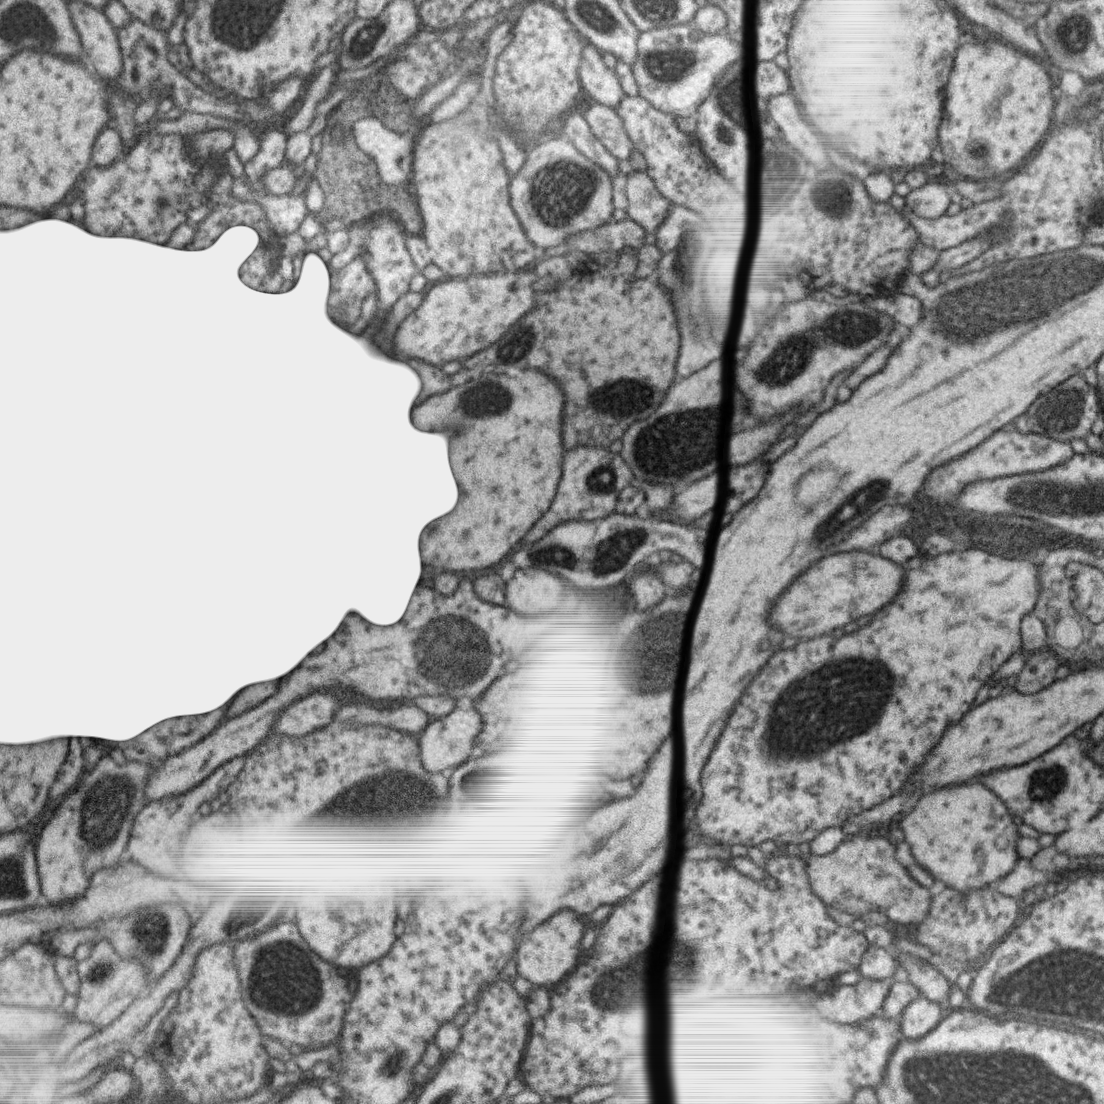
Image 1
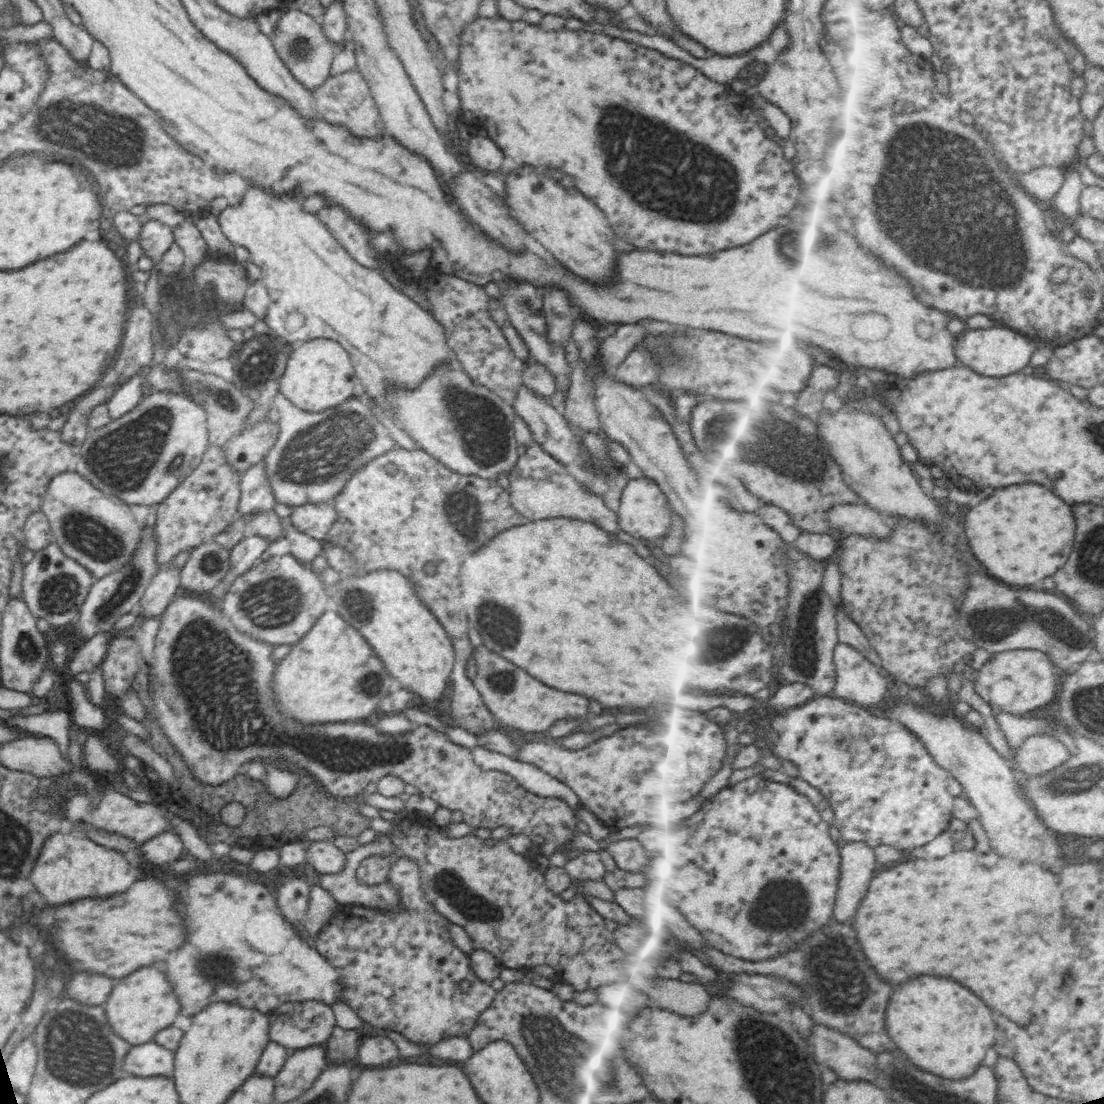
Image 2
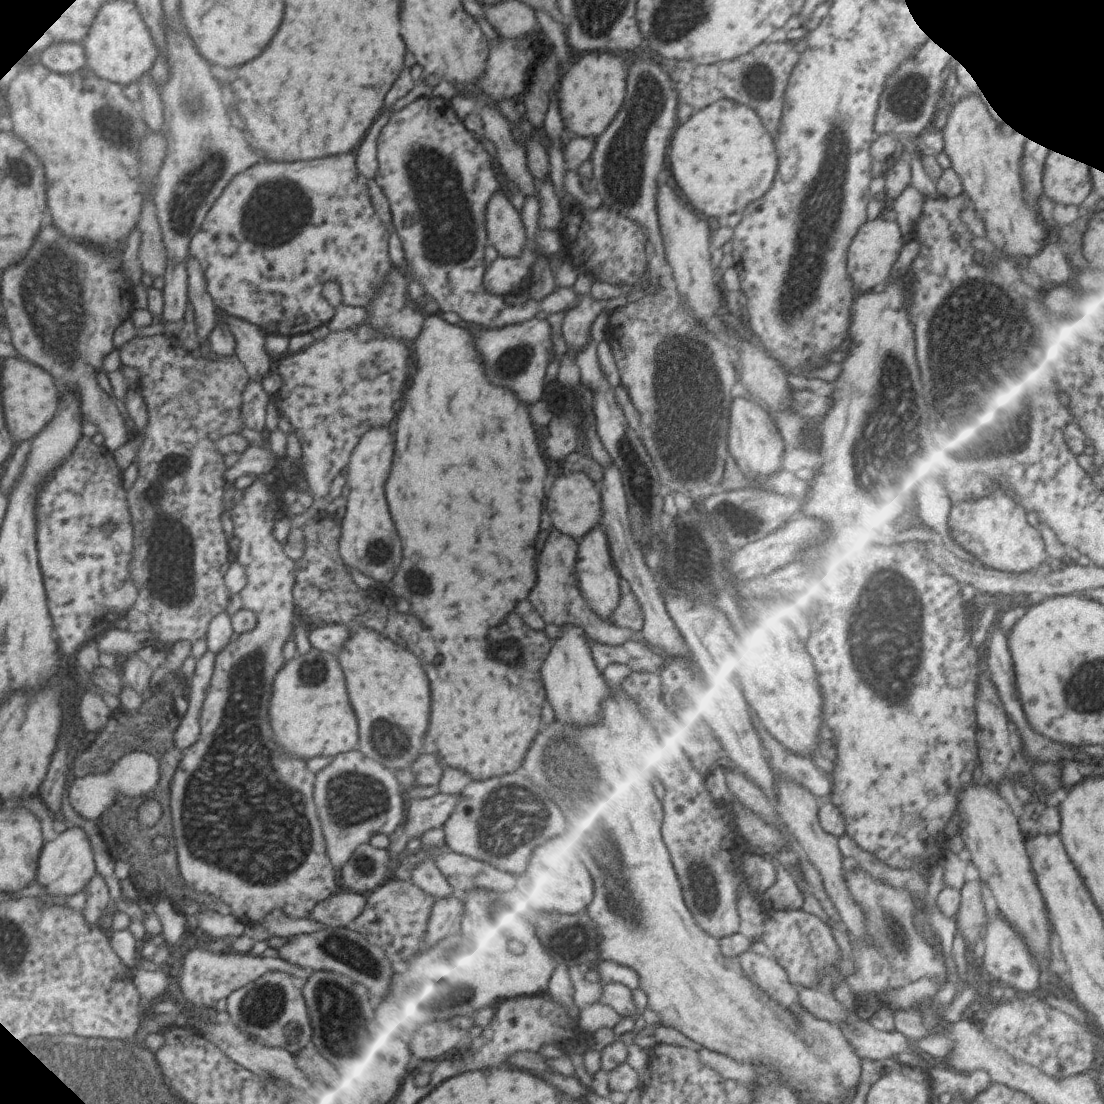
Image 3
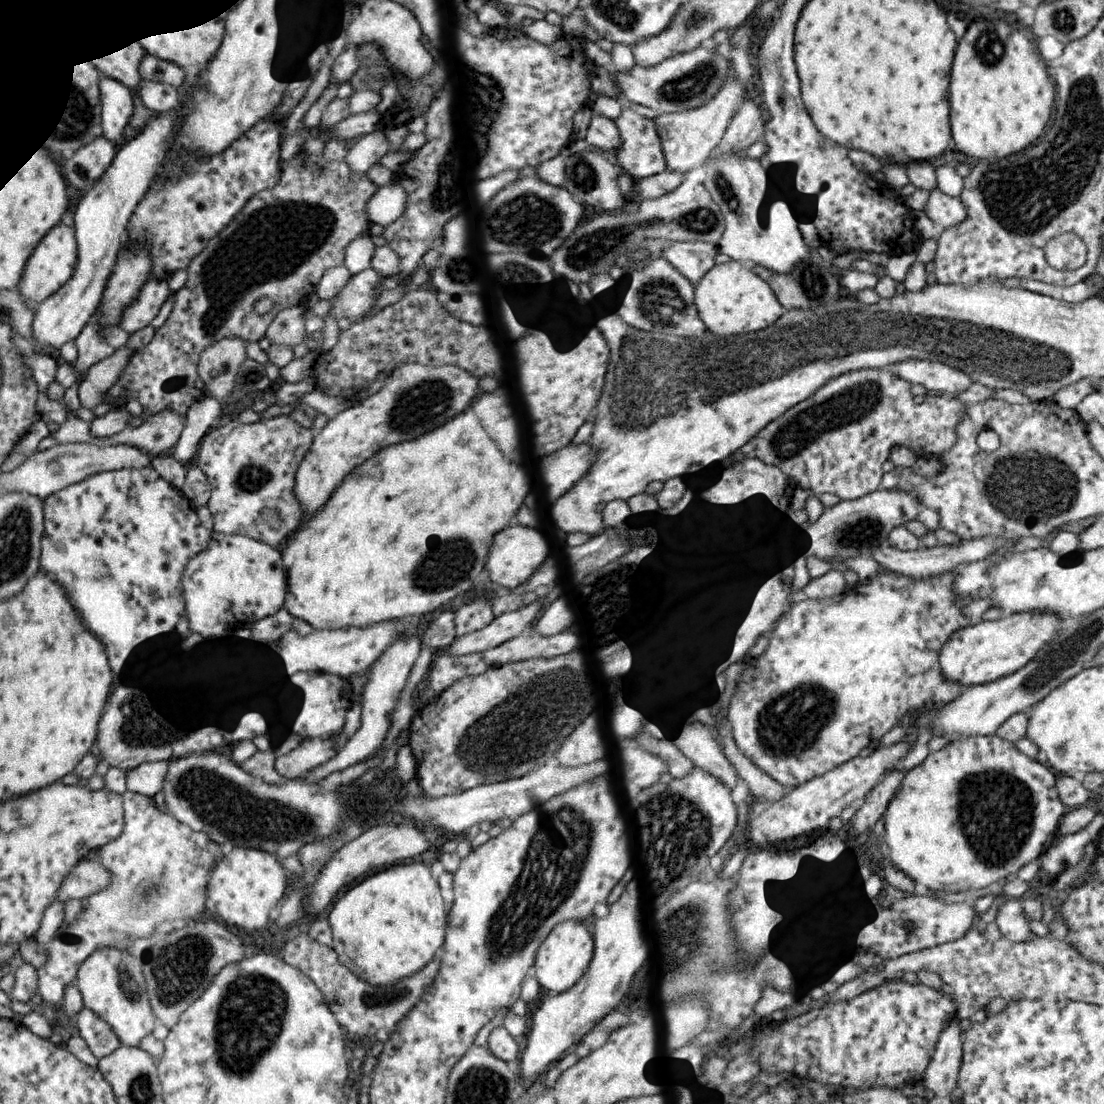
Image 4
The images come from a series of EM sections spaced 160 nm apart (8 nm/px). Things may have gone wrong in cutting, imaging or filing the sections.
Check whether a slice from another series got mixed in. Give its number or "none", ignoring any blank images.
none

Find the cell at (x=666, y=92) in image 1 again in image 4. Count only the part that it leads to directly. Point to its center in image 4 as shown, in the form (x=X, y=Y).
(x=694, y=22)

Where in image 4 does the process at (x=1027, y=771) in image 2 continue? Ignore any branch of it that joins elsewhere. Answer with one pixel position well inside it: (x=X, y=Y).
(x=89, y=879)

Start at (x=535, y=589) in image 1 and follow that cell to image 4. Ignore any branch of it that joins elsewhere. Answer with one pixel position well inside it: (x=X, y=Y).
(x=517, y=552)

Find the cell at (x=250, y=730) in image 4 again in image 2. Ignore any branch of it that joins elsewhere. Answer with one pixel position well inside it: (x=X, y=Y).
(x=859, y=680)

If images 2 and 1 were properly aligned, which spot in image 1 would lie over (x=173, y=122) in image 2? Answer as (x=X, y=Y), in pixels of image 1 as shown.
(x=1032, y=277)

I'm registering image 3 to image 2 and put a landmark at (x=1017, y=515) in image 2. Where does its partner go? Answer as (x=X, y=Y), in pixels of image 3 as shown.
(x=732, y=169)

